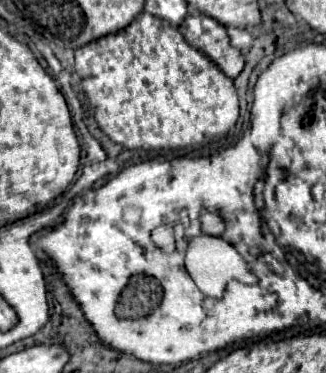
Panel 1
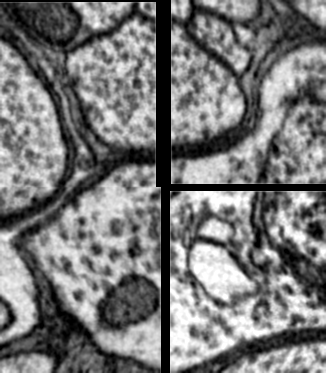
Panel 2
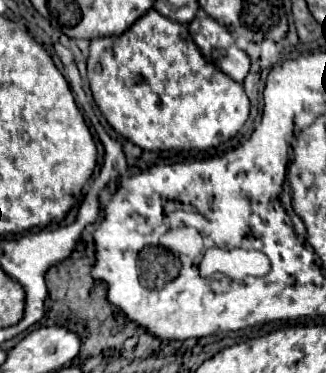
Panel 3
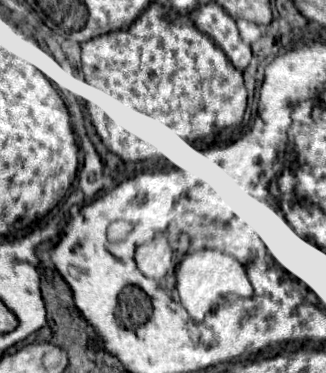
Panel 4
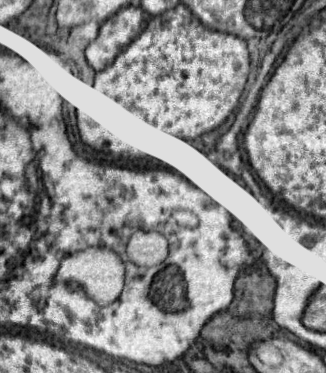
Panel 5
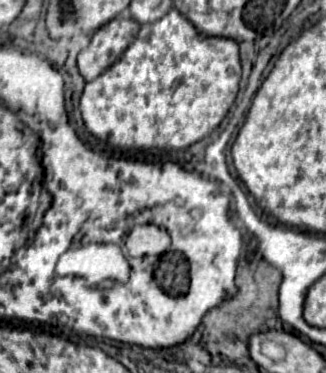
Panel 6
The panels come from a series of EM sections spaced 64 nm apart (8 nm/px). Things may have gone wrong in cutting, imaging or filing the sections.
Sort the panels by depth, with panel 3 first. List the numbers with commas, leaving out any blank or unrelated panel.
3, 6, 5, 4, 1, 2

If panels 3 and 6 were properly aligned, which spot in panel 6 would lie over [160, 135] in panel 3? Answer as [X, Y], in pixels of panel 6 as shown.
[165, 135]

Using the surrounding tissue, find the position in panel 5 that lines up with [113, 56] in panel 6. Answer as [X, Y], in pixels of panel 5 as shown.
[121, 46]

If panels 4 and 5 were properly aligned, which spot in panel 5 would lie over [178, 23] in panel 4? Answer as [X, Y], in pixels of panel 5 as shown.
[162, 26]

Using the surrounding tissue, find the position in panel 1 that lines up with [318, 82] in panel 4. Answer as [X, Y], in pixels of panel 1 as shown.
[314, 88]

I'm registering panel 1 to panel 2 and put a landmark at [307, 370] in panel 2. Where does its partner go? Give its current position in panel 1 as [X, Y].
[301, 366]

